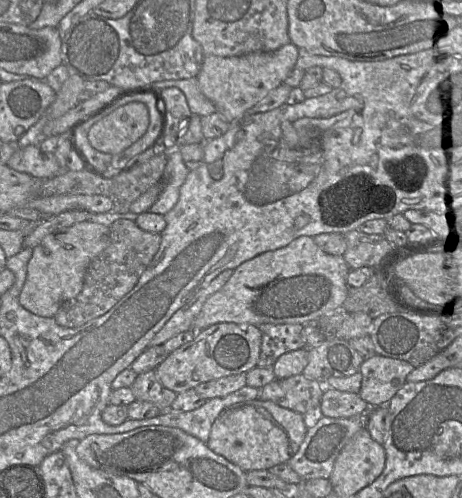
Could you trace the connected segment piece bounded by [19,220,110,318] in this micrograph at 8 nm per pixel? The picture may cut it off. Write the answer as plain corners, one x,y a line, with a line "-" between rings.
88,220
46,235
33,248
26,280
19,295
20,305
35,315
53,318
63,303
81,292
89,264
109,244
110,227

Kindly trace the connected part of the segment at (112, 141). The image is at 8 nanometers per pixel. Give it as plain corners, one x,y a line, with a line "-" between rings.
142,102
118,106
88,130
90,145
99,152
119,154
139,140
147,130
149,114

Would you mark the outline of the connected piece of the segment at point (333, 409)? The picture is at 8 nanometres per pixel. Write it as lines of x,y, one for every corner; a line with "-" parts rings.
327,388
322,394
319,409
325,417
348,418
366,414
370,406
359,394

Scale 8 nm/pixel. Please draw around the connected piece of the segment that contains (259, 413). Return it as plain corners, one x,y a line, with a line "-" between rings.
246,400
225,408
212,424
207,446
243,471
268,470
287,462
307,432
303,415
272,401

